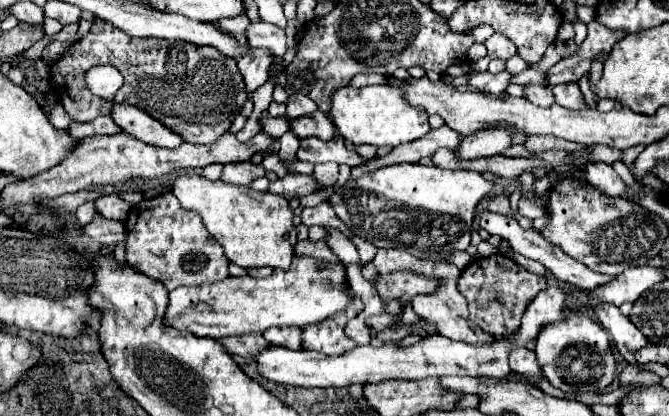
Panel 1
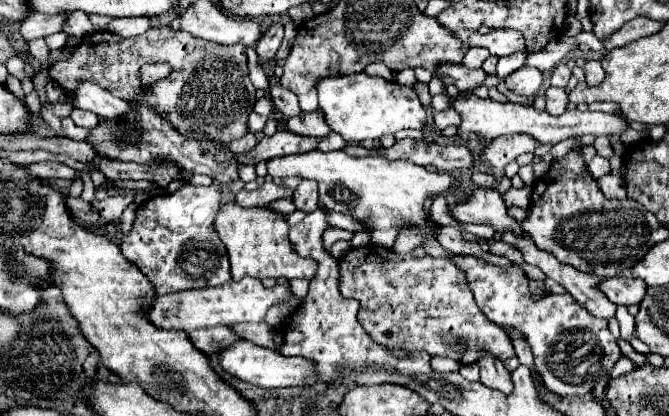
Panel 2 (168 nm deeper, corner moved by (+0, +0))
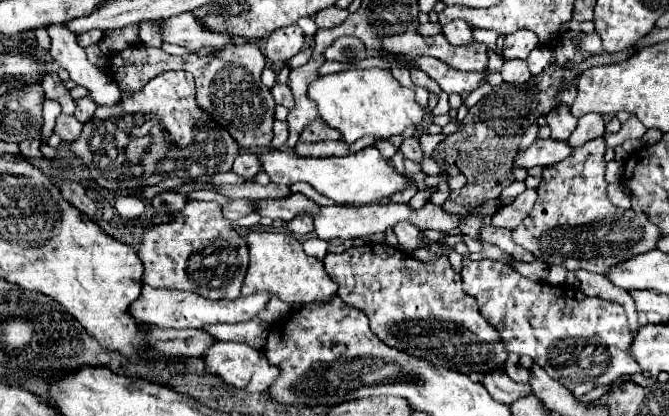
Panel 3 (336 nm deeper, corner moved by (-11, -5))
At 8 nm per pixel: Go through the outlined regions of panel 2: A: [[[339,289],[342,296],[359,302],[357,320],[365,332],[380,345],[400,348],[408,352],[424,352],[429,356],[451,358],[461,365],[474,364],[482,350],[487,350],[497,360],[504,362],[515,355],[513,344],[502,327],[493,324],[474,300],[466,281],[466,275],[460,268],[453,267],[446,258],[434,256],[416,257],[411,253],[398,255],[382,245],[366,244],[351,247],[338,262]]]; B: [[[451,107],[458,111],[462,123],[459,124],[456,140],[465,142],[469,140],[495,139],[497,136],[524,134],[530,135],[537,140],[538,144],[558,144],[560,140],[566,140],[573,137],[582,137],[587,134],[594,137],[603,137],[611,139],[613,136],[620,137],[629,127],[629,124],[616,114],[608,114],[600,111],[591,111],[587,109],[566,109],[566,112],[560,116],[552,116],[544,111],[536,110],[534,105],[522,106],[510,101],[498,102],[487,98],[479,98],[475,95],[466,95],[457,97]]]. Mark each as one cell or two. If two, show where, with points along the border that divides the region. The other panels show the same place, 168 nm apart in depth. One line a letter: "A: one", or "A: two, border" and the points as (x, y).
A: one
B: one

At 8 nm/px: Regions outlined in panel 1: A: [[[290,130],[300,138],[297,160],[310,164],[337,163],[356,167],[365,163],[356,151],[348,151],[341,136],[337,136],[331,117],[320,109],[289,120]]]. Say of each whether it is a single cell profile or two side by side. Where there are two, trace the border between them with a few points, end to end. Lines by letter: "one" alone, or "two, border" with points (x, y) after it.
A: two, border (336, 135), (334, 138), (327, 140), (313, 135), (300, 139)

